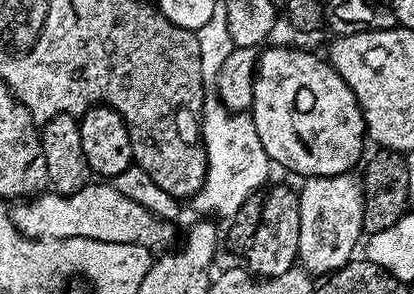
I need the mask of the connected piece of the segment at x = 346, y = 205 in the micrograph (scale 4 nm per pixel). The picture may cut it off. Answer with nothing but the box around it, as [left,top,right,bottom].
[298,172,366,275]

